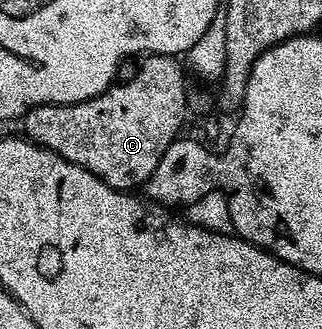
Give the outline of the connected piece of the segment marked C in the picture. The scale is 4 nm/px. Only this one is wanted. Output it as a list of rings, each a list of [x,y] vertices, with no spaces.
[[[150,53],[136,58],[130,64],[132,67],[128,66],[122,72],[121,78],[97,97],[80,103],[46,103],[31,108],[22,116],[22,134],[32,143],[65,157],[65,161],[81,165],[81,169],[103,179],[105,185],[109,185],[113,190],[134,192],[149,181],[161,161],[162,154],[175,139],[180,138],[182,131],[179,130],[182,129],[183,118],[187,115],[187,83],[183,80],[184,64],[179,62],[178,58],[170,55]]]

